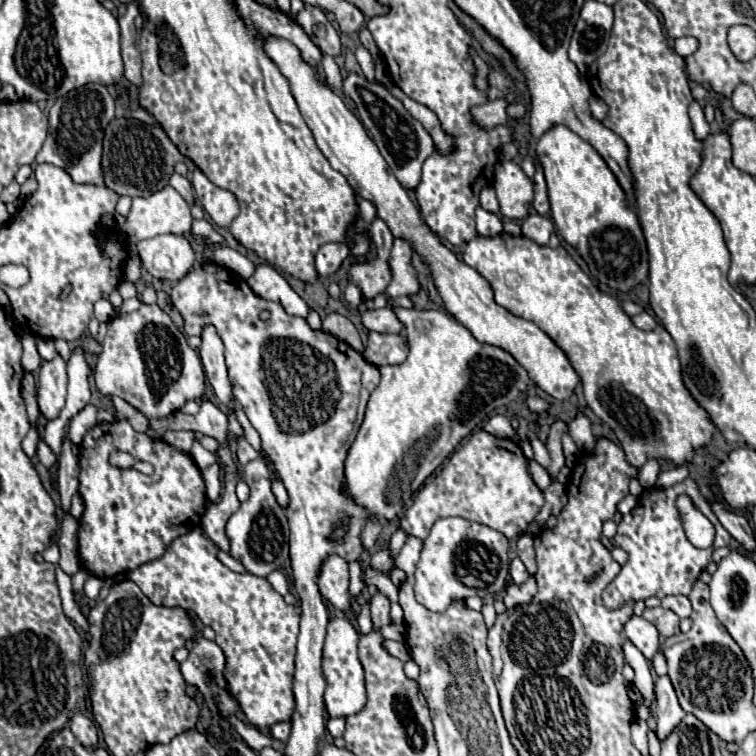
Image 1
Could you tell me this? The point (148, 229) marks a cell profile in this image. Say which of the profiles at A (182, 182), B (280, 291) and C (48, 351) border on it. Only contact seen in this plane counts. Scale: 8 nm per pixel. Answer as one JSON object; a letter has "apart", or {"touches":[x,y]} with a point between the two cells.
{"A":{"touches":[179,194]},"B":"apart","C":"apart"}

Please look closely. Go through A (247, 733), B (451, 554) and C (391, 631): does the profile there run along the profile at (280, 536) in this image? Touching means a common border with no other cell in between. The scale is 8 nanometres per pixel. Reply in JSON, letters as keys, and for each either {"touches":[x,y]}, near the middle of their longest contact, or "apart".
{"A":"apart","B":"apart","C":"apart"}

